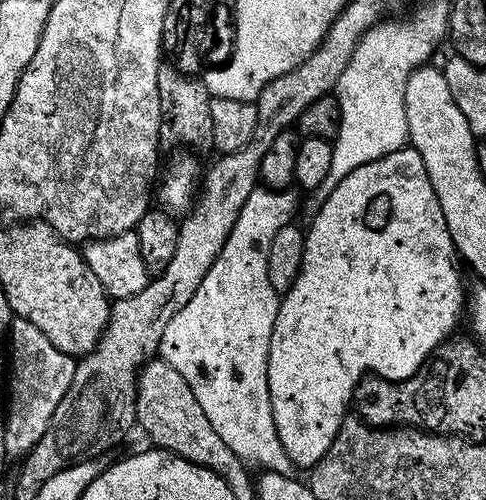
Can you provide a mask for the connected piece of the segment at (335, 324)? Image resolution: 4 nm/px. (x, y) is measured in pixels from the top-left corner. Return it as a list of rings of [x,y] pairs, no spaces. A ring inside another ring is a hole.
[[[405,145],[378,161],[358,165],[354,173],[342,177],[330,197],[326,197],[318,213],[311,216],[309,223],[312,224],[306,227],[300,272],[292,282],[291,289],[283,292],[268,346],[268,392],[274,413],[274,425],[278,429],[278,441],[282,441],[282,449],[286,449],[292,464],[304,469],[311,469],[323,457],[326,449],[330,449],[330,441],[334,441],[338,429],[349,414],[352,394],[358,381],[369,373],[381,375],[384,379],[408,379],[415,375],[428,360],[433,349],[455,332],[452,330],[455,329],[460,315],[462,319],[462,312],[466,307],[466,287],[464,291],[463,285],[460,284],[460,271],[456,268],[458,259],[454,254],[446,217],[442,217],[442,205],[438,205],[438,197],[434,193],[434,185],[430,185],[426,165],[422,165],[422,157],[410,145]],[[432,247],[440,247],[440,255],[435,255]]]

